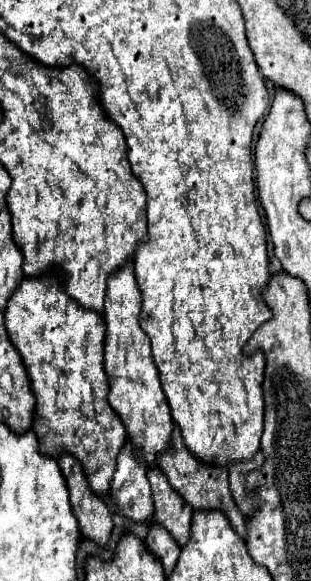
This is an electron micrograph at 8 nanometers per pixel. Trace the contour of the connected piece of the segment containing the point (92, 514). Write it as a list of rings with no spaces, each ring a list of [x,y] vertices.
[[[63,455],[59,459],[59,467],[65,477],[71,497],[71,509],[81,525],[83,537],[105,547],[113,529],[113,519],[107,505],[89,489],[83,467],[75,457]]]

